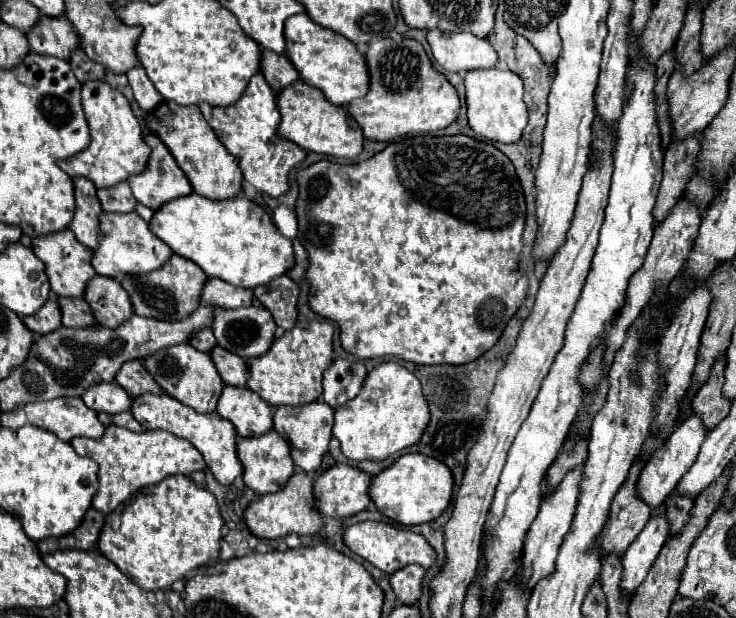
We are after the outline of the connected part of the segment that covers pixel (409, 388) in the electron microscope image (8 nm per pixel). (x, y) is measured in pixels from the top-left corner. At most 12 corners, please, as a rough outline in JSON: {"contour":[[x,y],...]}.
{"contour":[[398,362],[366,374],[334,410],[348,460],[384,460],[430,422],[418,378]]}

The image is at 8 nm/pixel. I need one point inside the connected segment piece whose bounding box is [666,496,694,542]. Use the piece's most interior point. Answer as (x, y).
(679, 508)

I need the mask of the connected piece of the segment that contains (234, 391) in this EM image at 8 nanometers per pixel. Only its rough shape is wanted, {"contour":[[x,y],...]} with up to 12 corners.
{"contour":[[224,386],[216,412],[242,438],[272,430],[272,408]]}

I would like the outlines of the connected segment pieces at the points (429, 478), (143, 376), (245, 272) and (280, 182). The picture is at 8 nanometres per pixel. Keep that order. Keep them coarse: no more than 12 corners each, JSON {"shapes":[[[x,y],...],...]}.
{"shapes":[[[402,454],[372,476],[380,514],[412,526],[450,504],[452,474]],[[140,360],[122,364],[114,378],[128,396],[162,394]],[[192,192],[148,226],[206,276],[256,288],[292,242],[246,196]],[[262,74],[224,108],[198,104],[242,176],[274,198],[306,152],[276,136]]]}

